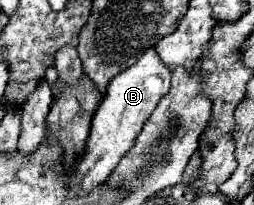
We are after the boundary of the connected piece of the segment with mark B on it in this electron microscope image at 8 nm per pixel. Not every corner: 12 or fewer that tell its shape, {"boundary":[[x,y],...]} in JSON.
{"boundary":[[145,50],[119,72],[91,124],[75,186],[95,186],[133,146],[171,86]]}

